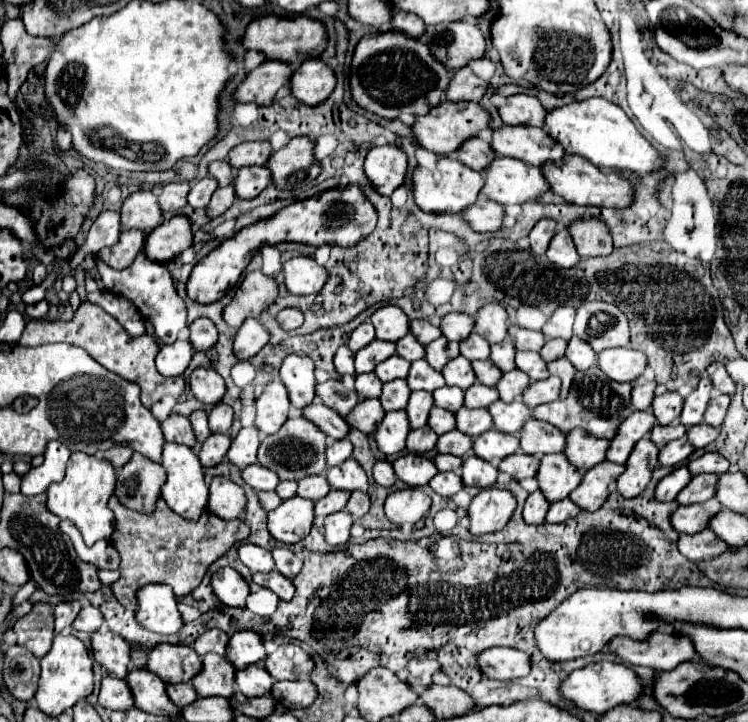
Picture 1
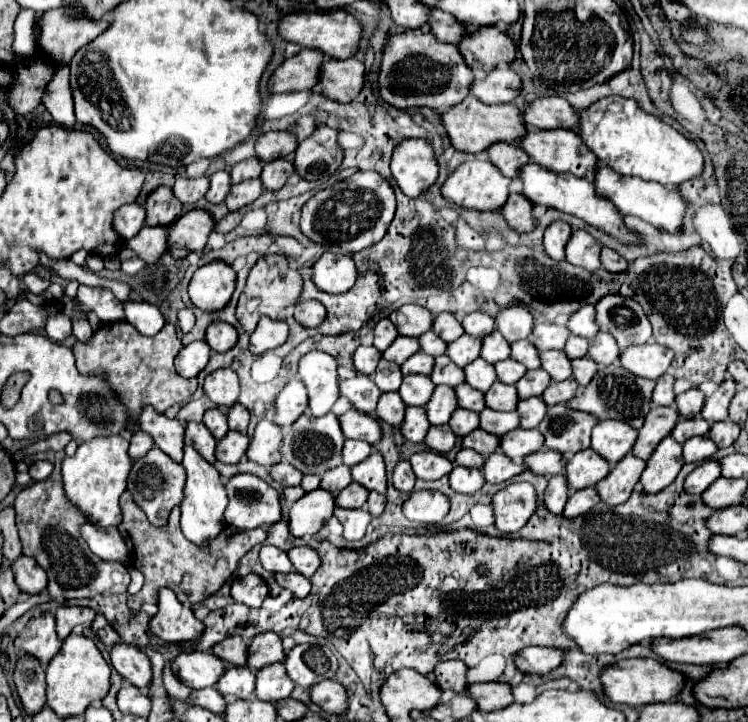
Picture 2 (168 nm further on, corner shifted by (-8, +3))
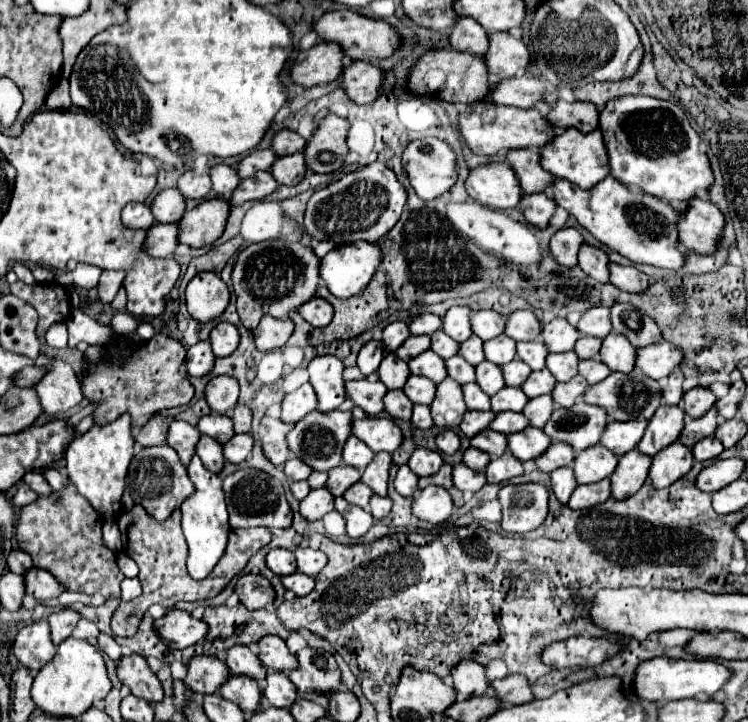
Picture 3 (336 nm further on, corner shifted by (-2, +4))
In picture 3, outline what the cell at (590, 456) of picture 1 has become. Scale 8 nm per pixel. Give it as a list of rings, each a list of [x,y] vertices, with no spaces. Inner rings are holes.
[[[637,419],[635,423],[607,423],[603,435],[601,435],[601,445],[607,447],[611,453],[615,455],[623,455],[631,449],[637,447],[639,439],[643,437],[643,431],[645,431],[647,423],[643,423],[643,419]]]

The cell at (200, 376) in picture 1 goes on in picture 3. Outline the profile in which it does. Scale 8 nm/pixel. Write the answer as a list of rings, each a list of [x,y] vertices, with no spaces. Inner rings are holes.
[[[227,375],[213,377],[205,387],[205,399],[213,413],[221,413],[221,415],[229,413],[235,407],[237,397],[239,397],[237,379]]]

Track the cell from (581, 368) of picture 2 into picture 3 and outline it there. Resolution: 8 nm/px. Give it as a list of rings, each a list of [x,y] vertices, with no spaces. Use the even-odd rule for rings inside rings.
[[[591,357],[591,359],[585,359],[585,361],[579,361],[579,375],[585,377],[585,381],[589,385],[595,385],[599,381],[603,381],[611,371],[599,363],[599,357]]]

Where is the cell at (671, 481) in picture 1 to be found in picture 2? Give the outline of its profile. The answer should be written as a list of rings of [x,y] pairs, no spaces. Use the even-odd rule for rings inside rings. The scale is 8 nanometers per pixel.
[[[705,460],[701,466],[697,466],[687,476],[687,480],[685,480],[685,492],[689,492],[689,494],[701,494],[719,476],[721,476],[721,464],[717,460]]]

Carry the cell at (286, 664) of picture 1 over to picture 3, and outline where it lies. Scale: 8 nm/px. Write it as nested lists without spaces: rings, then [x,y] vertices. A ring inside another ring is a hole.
[[[305,647],[297,653],[297,661],[299,661],[299,667],[287,671],[287,677],[301,693],[305,691],[331,693],[339,687],[341,673],[335,663],[335,657],[329,651]]]

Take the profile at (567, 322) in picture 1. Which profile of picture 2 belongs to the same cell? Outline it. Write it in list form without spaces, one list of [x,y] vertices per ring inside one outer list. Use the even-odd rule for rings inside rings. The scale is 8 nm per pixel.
[[[585,304],[583,308],[579,308],[571,316],[567,328],[571,330],[571,334],[577,334],[577,336],[583,336],[583,338],[591,340],[599,332],[597,322],[595,322],[595,306],[593,304]]]

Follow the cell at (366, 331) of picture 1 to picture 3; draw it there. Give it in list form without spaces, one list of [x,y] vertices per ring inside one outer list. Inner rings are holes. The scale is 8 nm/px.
[[[403,321],[389,323],[381,333],[381,341],[385,343],[385,347],[389,351],[395,351],[395,347],[399,347],[403,343],[403,339],[407,339],[407,337],[409,337],[409,331],[407,331],[407,325]]]

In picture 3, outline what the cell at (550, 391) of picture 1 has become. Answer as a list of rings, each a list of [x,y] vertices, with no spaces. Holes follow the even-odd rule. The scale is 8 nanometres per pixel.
[[[575,375],[571,381],[565,381],[565,383],[557,383],[551,397],[555,401],[555,405],[559,407],[571,407],[575,403],[575,399],[579,395],[583,395],[583,391],[587,389],[587,383],[581,375]]]

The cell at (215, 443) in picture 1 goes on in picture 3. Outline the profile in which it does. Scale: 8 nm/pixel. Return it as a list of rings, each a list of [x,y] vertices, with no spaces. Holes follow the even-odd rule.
[[[249,433],[233,435],[227,443],[223,443],[223,455],[229,463],[243,463],[253,449],[253,437]]]

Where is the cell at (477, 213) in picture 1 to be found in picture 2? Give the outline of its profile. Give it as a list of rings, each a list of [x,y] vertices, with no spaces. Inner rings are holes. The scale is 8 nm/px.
[[[516,178],[511,181],[509,200],[501,208],[507,224],[517,232],[531,232],[535,230],[535,218],[533,218],[533,204],[525,200],[522,182]]]

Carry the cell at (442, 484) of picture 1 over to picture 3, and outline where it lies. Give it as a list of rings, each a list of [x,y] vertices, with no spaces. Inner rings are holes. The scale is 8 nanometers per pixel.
[[[459,463],[453,467],[453,483],[459,491],[479,491],[485,485],[485,475],[471,471],[467,465]]]

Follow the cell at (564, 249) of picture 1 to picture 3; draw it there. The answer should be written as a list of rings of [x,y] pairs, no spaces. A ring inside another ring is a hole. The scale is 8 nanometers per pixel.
[[[583,243],[583,247],[579,247],[579,255],[577,257],[579,257],[579,263],[577,265],[589,277],[593,277],[599,283],[607,283],[609,281],[607,279],[607,263],[609,263],[609,259],[607,259],[605,251],[601,251],[601,249],[593,247],[593,245]]]

